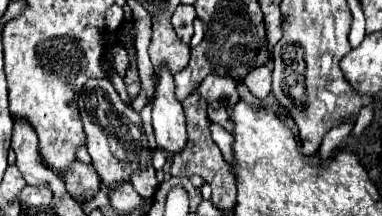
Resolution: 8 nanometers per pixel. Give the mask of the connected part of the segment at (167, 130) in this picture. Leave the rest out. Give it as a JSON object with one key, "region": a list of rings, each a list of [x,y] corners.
{"region":[[[164,66],[156,70],[156,96],[152,102],[152,124],[154,124],[158,148],[176,154],[188,142],[184,110],[174,96],[172,74]]]}

